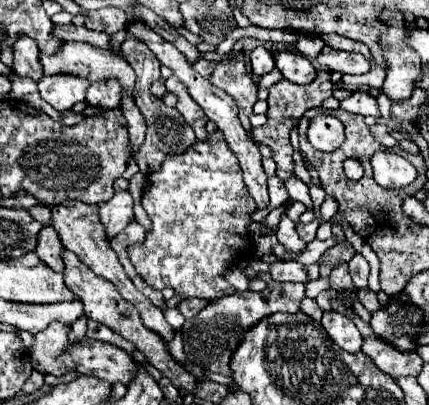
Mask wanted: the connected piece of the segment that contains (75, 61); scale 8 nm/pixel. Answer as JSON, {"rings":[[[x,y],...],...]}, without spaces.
{"rings":[[[63,42],[61,48],[55,54],[39,52],[39,62],[43,66],[45,76],[51,76],[51,74],[75,74],[75,76],[87,78],[89,82],[103,80],[103,78],[117,78],[121,88],[127,90],[129,94],[133,94],[133,84],[135,84],[133,68],[119,54],[113,54],[109,50],[97,48],[97,46],[91,46],[91,44],[83,44],[83,42]]]}

